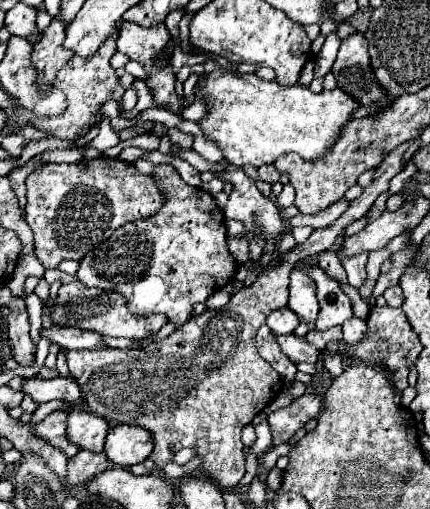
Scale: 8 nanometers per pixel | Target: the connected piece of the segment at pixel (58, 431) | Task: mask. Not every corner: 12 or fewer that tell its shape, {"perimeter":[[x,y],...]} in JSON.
{"perimeter":[[66,411],[50,413],[36,433],[74,457],[80,447],[66,437]]}

